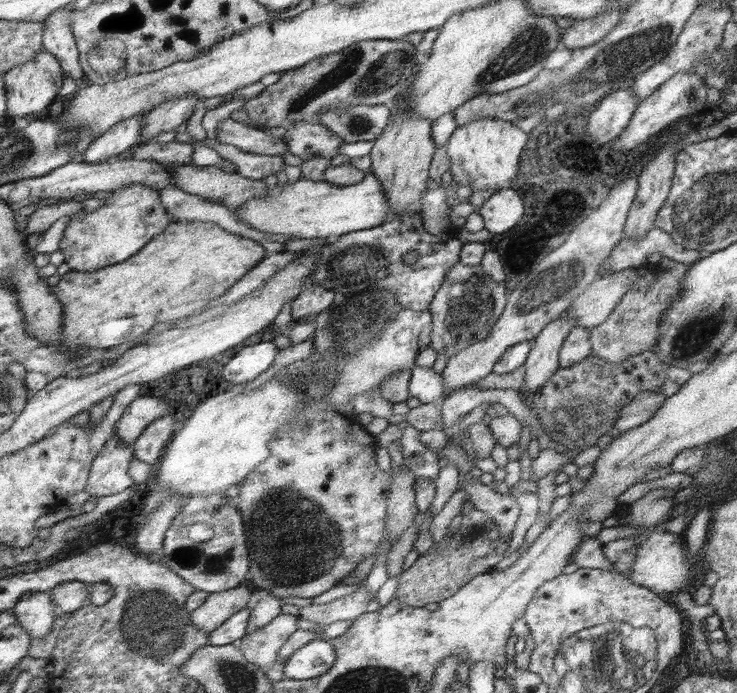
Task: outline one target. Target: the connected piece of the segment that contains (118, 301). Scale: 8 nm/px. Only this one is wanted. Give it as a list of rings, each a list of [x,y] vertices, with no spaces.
[[[175,221],[157,238],[152,239],[137,255],[96,272],[69,271],[52,287],[65,308],[60,343],[64,347],[112,348],[143,336],[157,324],[174,322],[186,316],[199,315],[213,300],[232,290],[234,284],[268,254],[254,239],[226,232],[221,225],[204,221]]]

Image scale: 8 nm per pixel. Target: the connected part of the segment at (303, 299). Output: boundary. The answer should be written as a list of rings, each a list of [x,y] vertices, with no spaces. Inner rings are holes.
[[[320,284],[306,286],[291,304],[293,320],[304,317],[313,318],[326,311],[334,302],[335,293],[335,291],[328,290],[328,288],[320,286]]]

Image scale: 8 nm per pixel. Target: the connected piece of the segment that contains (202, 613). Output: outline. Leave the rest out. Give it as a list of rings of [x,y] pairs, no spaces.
[[[239,586],[217,593],[210,593],[202,606],[192,611],[194,627],[202,632],[210,632],[224,624],[234,613],[246,608],[255,586]]]

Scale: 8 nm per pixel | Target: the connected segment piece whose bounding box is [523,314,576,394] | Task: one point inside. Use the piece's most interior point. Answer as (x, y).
(543, 360)

